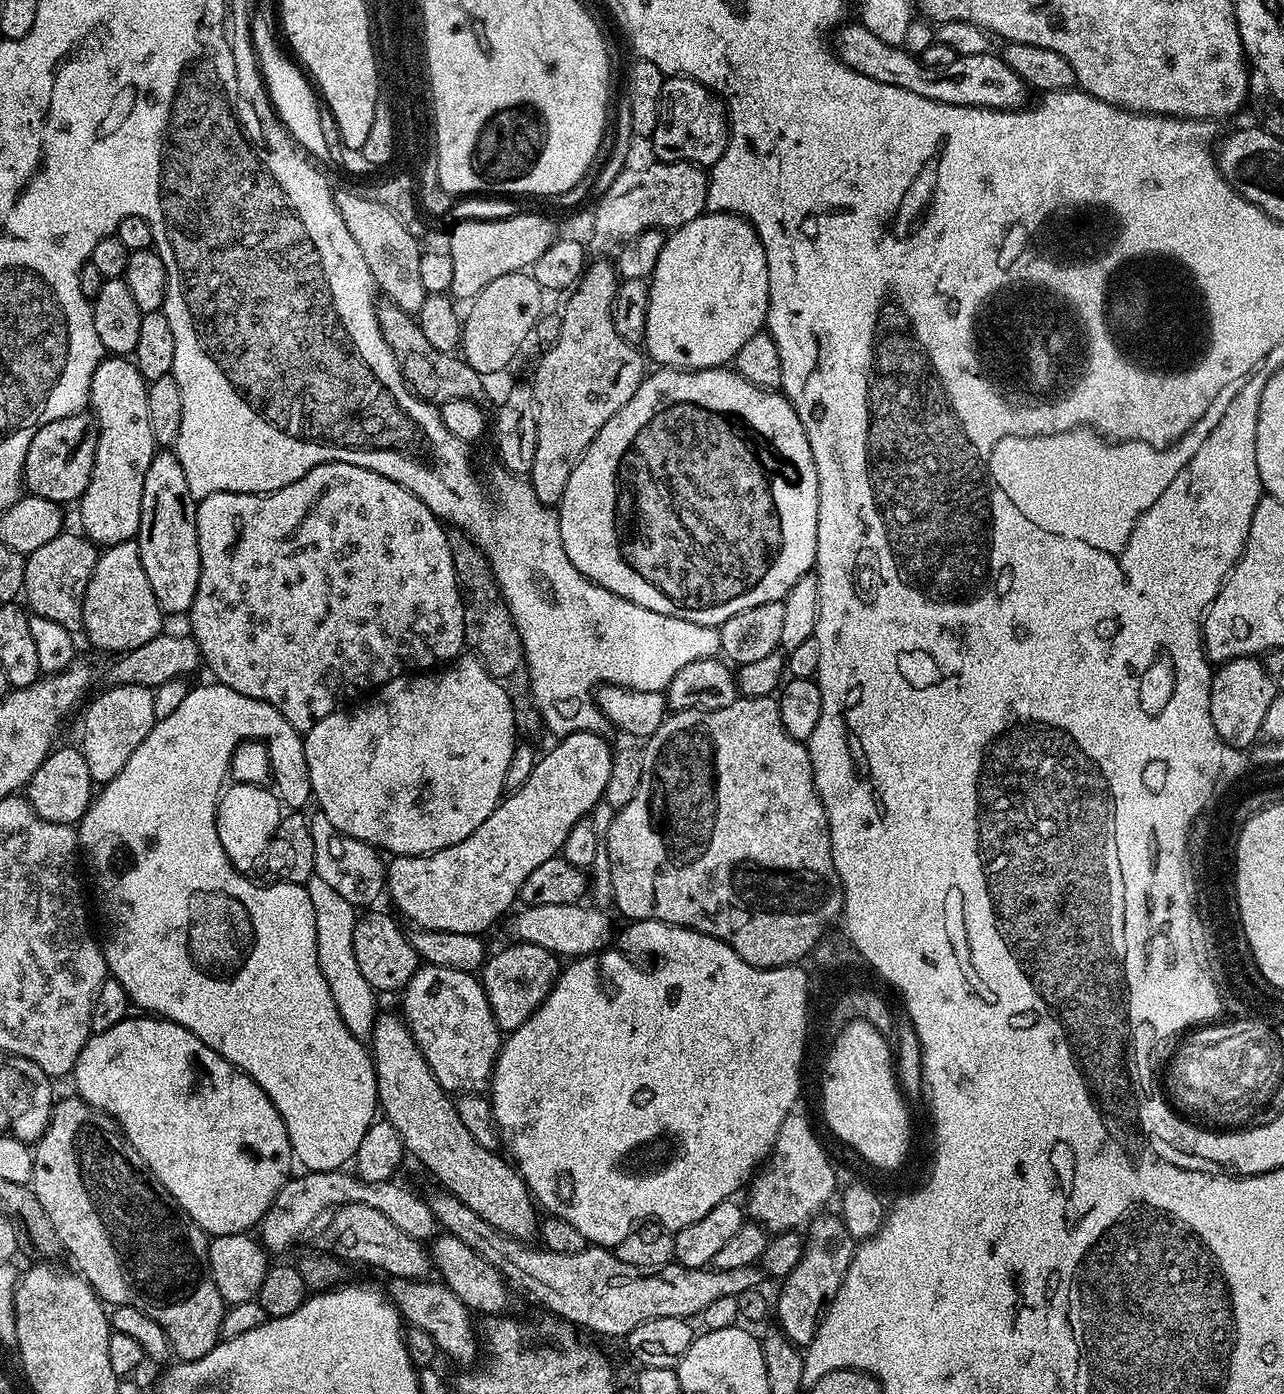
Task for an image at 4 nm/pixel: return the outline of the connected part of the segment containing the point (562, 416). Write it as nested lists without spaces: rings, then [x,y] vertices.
[[[593,259],[585,267],[582,279],[571,289],[569,300],[560,312],[561,329],[557,341],[544,352],[545,356],[536,368],[536,377],[530,380],[538,422],[538,442],[534,446],[530,483],[536,497],[549,506],[559,505],[574,466],[583,458],[590,442],[594,442],[598,430],[602,430],[602,426],[606,426],[606,422],[610,422],[610,418],[614,418],[614,414],[634,398],[646,375],[645,353],[639,347],[627,344],[614,326],[612,307],[616,305],[617,287],[615,263]]]

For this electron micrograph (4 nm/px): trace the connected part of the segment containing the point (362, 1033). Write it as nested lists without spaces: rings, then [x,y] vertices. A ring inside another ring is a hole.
[[[315,874],[306,885],[310,894],[310,906],[314,906],[314,926],[318,942],[318,966],[322,970],[322,978],[326,978],[326,986],[330,986],[332,1004],[338,1006],[338,1014],[342,1014],[342,1022],[361,1041],[367,1041],[372,1035],[372,1027],[378,1015],[376,989],[362,978],[362,970],[358,966],[358,958],[354,958],[354,926],[358,919],[357,909],[338,890],[334,890],[322,878]]]

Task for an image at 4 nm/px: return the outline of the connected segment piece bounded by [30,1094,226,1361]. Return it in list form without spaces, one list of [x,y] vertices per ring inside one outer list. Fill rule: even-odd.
[[[69,1094],[65,1100],[57,1099],[52,1106],[52,1117],[48,1123],[48,1129],[34,1145],[34,1174],[30,1187],[32,1193],[38,1198],[38,1202],[42,1202],[42,1210],[50,1214],[50,1222],[54,1222],[54,1230],[58,1234],[63,1251],[72,1255],[79,1275],[87,1280],[92,1291],[105,1305],[116,1306],[121,1302],[126,1302],[142,1310],[142,1314],[154,1318],[154,1322],[158,1322],[158,1326],[162,1326],[162,1330],[166,1332],[171,1351],[177,1352],[180,1355],[177,1357],[181,1361],[202,1358],[210,1354],[210,1350],[214,1350],[214,1346],[220,1343],[220,1327],[226,1305],[218,1294],[218,1286],[214,1286],[214,1278],[208,1268],[209,1237],[177,1206],[175,1198],[166,1190],[166,1186],[162,1186],[162,1182],[158,1182],[156,1175],[146,1166],[146,1162],[142,1162],[138,1150],[134,1150],[131,1142],[124,1139],[116,1121],[111,1116],[107,1116],[105,1112],[99,1112],[97,1108],[90,1107],[85,1100],[81,1100],[75,1094]]]

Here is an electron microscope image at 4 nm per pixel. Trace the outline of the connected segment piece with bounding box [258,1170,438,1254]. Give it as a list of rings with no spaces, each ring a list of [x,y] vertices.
[[[348,1170],[305,1171],[303,1175],[293,1175],[284,1183],[280,1193],[268,1207],[268,1213],[260,1219],[258,1239],[269,1253],[275,1254],[275,1252],[282,1251],[283,1248],[290,1247],[295,1240],[302,1239],[311,1230],[312,1223],[320,1215],[323,1217],[329,1210],[341,1208],[344,1204],[374,1206],[374,1210],[386,1214],[386,1218],[390,1218],[390,1222],[394,1222],[394,1226],[398,1226],[398,1230],[402,1230],[402,1234],[410,1234],[410,1238],[415,1240],[428,1242],[437,1235],[438,1225],[431,1205],[426,1200],[423,1201],[420,1197],[415,1196],[410,1189],[396,1184],[397,1182],[368,1184]]]

